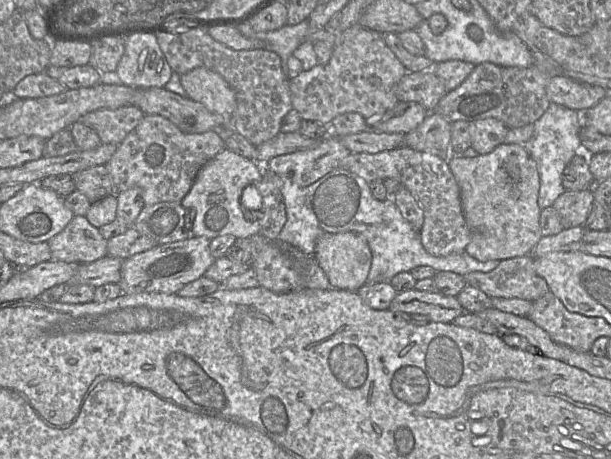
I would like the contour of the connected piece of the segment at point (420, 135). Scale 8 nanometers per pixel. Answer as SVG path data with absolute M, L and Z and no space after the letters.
M429 112L420 125L404 135L402 146L448 161L453 157L450 143L451 123L439 113Z

